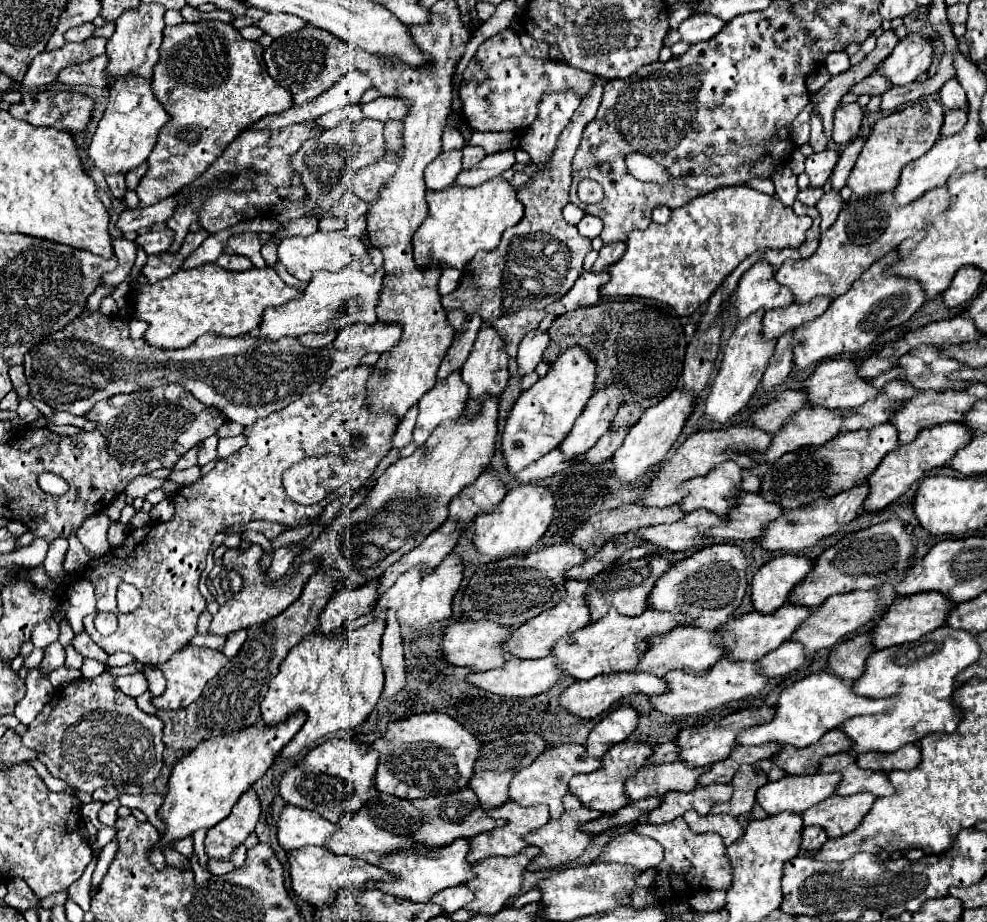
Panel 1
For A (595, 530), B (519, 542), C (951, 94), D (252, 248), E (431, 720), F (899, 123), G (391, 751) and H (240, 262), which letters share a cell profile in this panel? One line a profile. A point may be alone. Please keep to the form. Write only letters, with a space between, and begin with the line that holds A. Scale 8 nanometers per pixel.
A
B
C
D
E G
F
H

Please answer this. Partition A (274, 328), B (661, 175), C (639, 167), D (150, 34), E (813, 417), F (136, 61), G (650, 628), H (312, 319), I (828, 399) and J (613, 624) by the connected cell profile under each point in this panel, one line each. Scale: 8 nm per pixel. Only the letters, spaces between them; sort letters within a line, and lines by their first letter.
A H
B C
D F
E
G J
I

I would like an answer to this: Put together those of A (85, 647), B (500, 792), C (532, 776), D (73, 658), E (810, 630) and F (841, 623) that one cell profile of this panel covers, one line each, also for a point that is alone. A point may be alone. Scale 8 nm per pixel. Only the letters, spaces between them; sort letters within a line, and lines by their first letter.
A
B
C
D
E F

